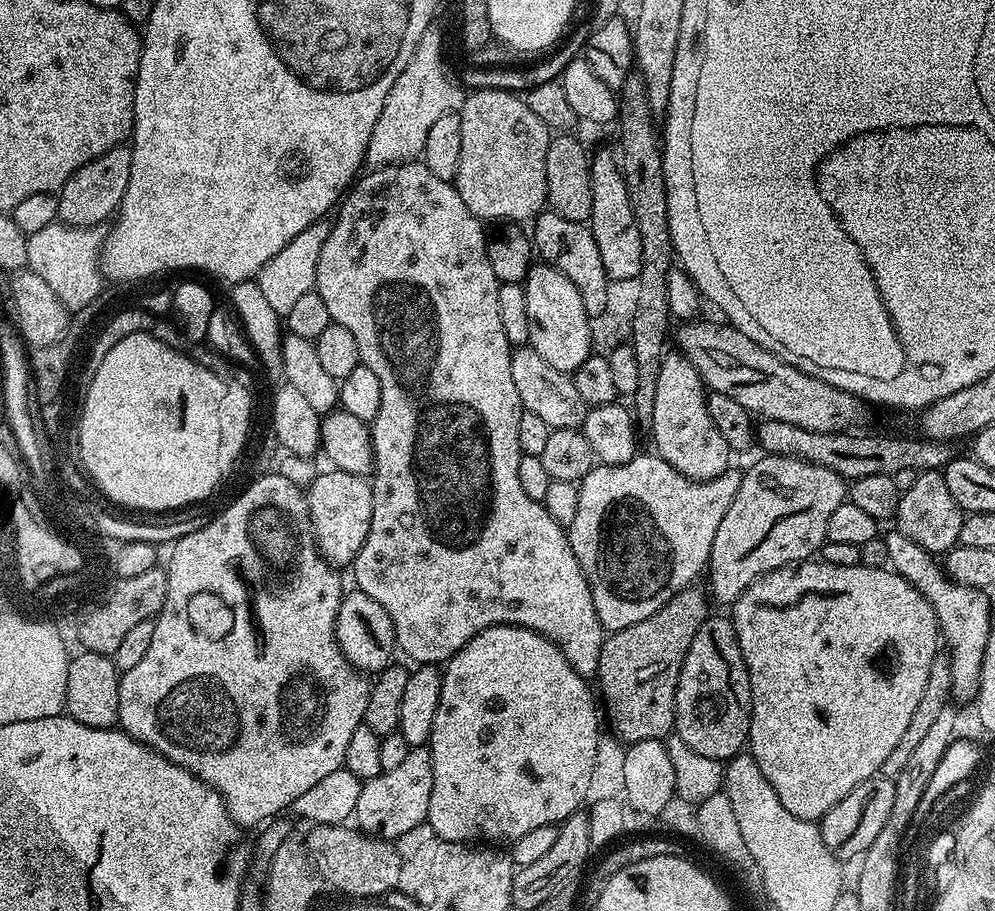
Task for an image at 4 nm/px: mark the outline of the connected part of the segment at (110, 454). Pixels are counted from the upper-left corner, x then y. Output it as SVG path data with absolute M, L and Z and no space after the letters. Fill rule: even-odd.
M140 332L136 336L124 338L117 342L106 358L98 363L98 372L94 374L96 384L90 386L88 394L88 409L82 410L82 442L78 446L78 457L84 463L86 471L92 475L92 480L101 488L99 490L109 501L125 504L132 510L141 508L144 512L164 512L167 508L181 510L186 500L196 501L196 496L209 489L210 482L216 481L216 400L220 400L220 384L216 384L214 373L206 370L206 366L198 366L191 355L179 352L179 347L167 344L164 340L154 338L149 332Z

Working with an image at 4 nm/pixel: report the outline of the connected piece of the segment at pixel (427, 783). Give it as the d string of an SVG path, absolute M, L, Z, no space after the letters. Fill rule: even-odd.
M424 746L411 747L397 770L381 772L361 785L358 803L353 812L355 823L368 835L397 840L402 835L419 829L418 826L427 821L432 790L432 753Z

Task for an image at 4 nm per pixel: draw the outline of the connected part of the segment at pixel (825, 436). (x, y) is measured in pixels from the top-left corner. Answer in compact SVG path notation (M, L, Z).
M763 419L757 425L757 445L767 455L798 457L800 460L806 460L814 465L826 466L827 469L834 470L839 476L847 481L854 481L858 478L870 477L875 474L883 476L893 476L901 469L916 469L921 472L939 471L954 458L953 448L945 441L930 440L923 436L888 436L886 434L858 434L859 432L822 432L803 430L801 427L792 426L786 422L777 420Z

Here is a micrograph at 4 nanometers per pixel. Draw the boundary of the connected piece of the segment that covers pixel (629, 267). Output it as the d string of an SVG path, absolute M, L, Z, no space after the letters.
M593 151L590 156L592 173L590 174L590 194L592 195L592 214L590 227L594 242L598 242L598 254L602 254L602 266L611 280L635 281L642 270L641 235L631 210L630 197L627 194L621 167L617 157L608 152Z

